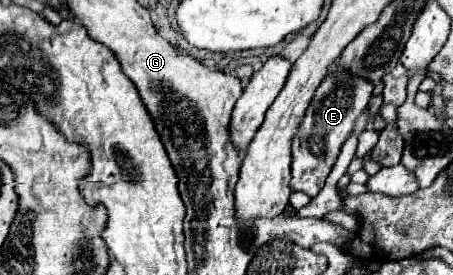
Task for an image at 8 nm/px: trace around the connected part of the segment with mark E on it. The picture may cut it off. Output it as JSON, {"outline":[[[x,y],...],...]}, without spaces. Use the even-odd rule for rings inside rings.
{"outline":[[[334,60],[328,66],[328,74],[318,86],[314,100],[310,102],[304,120],[292,138],[292,180],[290,180],[292,190],[300,190],[310,198],[314,198],[322,190],[340,154],[342,144],[354,132],[356,118],[368,106],[372,90],[374,84],[370,80],[346,72],[340,66],[340,60]]]}

